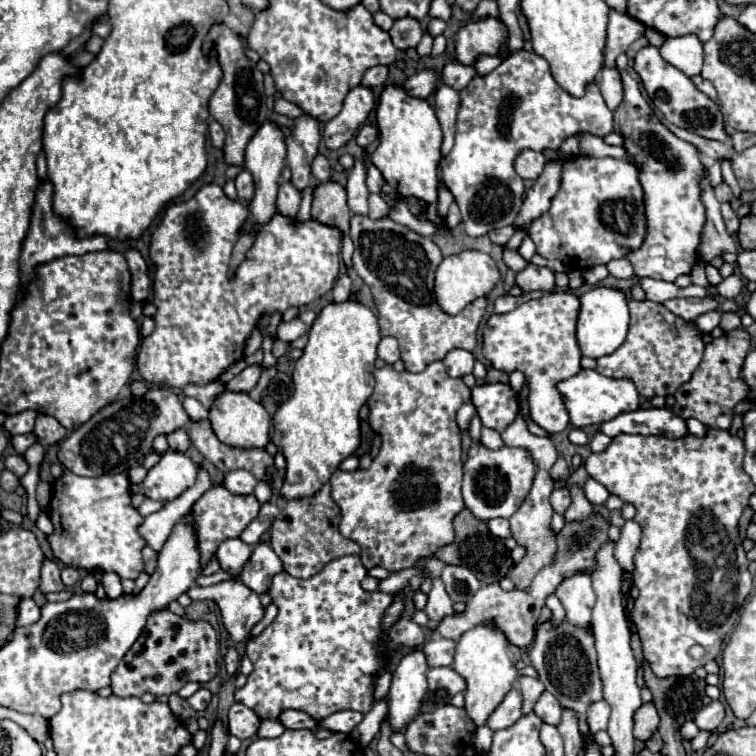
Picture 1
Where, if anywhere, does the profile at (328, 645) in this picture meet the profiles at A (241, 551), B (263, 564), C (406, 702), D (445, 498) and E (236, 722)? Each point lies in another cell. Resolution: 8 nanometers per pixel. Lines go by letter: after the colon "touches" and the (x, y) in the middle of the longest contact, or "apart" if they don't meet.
A: apart
B: touches (272, 579)
C: touches (412, 649)
D: touches (362, 563)
E: touches (250, 709)

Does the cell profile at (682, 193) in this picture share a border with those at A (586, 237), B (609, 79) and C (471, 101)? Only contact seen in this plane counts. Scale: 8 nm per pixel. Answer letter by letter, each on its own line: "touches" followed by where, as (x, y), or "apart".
A: touches (643, 208)
B: touches (622, 91)
C: touches (612, 120)

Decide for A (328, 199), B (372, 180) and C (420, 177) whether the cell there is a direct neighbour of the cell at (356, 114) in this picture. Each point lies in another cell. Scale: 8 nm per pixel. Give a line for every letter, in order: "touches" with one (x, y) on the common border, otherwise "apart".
A: apart
B: apart
C: touches (374, 107)

